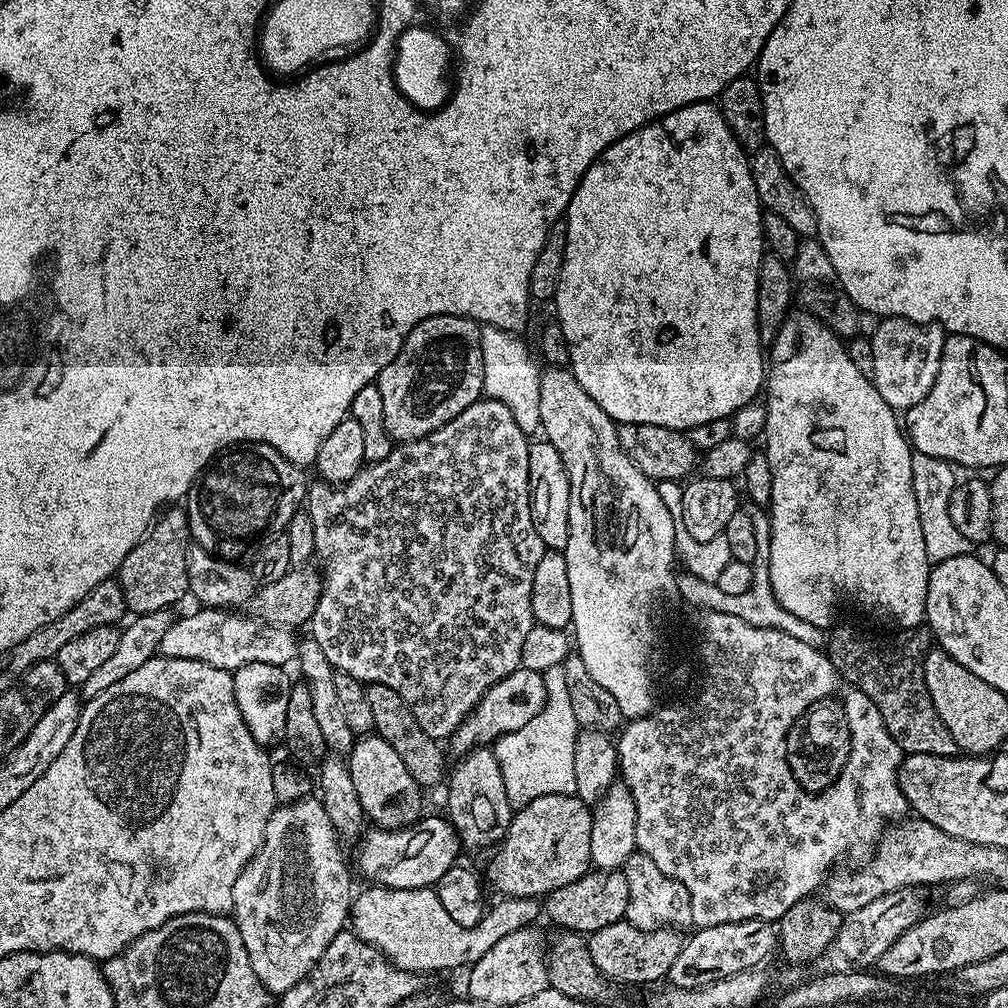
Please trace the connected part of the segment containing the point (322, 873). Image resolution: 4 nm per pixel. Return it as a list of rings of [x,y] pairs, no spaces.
[[[307,798],[277,806],[270,814],[270,822],[266,822],[262,846],[256,852],[256,856],[252,861],[242,870],[242,874],[238,874],[238,882],[234,882],[231,915],[234,917],[238,930],[242,934],[242,942],[246,946],[250,966],[254,966],[258,978],[263,982],[269,993],[282,994],[286,990],[290,990],[310,969],[315,968],[318,958],[322,958],[326,946],[330,946],[332,939],[342,931],[349,919],[354,889],[352,890],[352,876],[348,873],[348,864],[344,861],[343,854],[340,853],[339,842],[341,843],[338,839],[336,827],[332,825],[330,814],[326,814],[324,804],[319,798]]]

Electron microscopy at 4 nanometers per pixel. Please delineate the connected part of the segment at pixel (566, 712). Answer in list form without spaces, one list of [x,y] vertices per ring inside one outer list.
[[[562,686],[548,689],[546,706],[522,730],[514,730],[510,734],[495,741],[494,751],[498,758],[498,766],[502,766],[502,782],[506,782],[506,798],[510,798],[513,809],[524,808],[534,798],[542,798],[546,794],[573,795],[576,790],[574,782],[574,752],[578,725],[574,718],[574,710],[568,705],[568,695]]]

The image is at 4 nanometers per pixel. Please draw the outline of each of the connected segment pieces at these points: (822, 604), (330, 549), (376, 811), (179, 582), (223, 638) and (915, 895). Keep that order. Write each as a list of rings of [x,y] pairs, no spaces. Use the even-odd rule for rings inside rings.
[[[797,314],[789,315],[785,320],[782,330],[778,330],[778,338],[774,338],[774,342],[770,345],[770,359],[766,364],[766,393],[768,392],[768,400],[766,399],[766,407],[768,414],[766,416],[766,426],[764,427],[764,435],[762,437],[762,451],[769,458],[770,471],[773,475],[773,494],[770,503],[770,510],[772,510],[772,517],[767,517],[766,523],[772,528],[772,537],[770,538],[770,582],[774,590],[774,598],[778,598],[778,602],[782,606],[782,610],[790,610],[790,614],[795,614],[798,618],[802,618],[802,622],[810,622],[820,629],[827,629],[828,624],[828,592],[833,592],[836,596],[849,596],[856,604],[861,604],[864,608],[869,608],[872,612],[881,612],[884,616],[889,616],[894,623],[897,624],[897,629],[900,630],[916,630],[925,623],[926,617],[924,611],[926,610],[926,590],[928,589],[928,574],[930,571],[930,561],[926,554],[926,541],[922,538],[921,520],[918,518],[918,506],[914,498],[914,490],[912,483],[914,482],[914,474],[912,473],[912,453],[914,451],[905,429],[896,421],[898,416],[897,409],[890,407],[885,400],[882,399],[882,394],[878,394],[876,385],[872,383],[870,377],[852,366],[851,354],[848,352],[845,341],[826,327],[823,320],[817,318],[814,314],[807,314],[808,316],[796,316]]]
[[[481,398],[466,406],[458,418],[446,422],[446,426],[439,427],[437,431],[422,439],[401,441],[381,462],[367,463],[354,478],[344,484],[334,485],[327,480],[317,479],[316,484],[309,483],[306,488],[306,511],[314,526],[315,555],[319,559],[329,560],[336,567],[326,576],[316,613],[309,623],[311,639],[322,646],[326,658],[336,671],[350,674],[365,685],[380,684],[397,691],[398,696],[410,706],[422,730],[437,740],[446,740],[455,735],[462,721],[489,689],[518,667],[522,658],[522,644],[534,625],[534,570],[538,566],[538,558],[542,558],[546,549],[542,538],[538,538],[532,517],[532,495],[528,492],[529,447],[529,437],[524,435],[518,422],[514,422],[514,414],[510,414],[510,409],[497,400]],[[448,480],[452,480],[452,484],[464,484],[464,488],[452,488],[452,492],[456,492],[452,500],[448,500]]]
[[[375,734],[359,737],[353,743],[352,751],[347,753],[346,759],[350,778],[354,778],[354,786],[358,789],[358,802],[362,802],[365,817],[375,827],[410,827],[425,815],[425,793],[420,784],[414,782],[414,778],[410,778],[406,762],[398,758],[398,753],[394,751],[394,746],[390,746],[390,742]]]
[[[179,507],[165,509],[153,521],[147,535],[134,546],[119,567],[116,579],[122,586],[125,607],[133,615],[167,611],[189,595],[186,558],[192,547],[191,532],[187,513],[176,508]]]
[[[201,607],[200,612],[173,619],[162,634],[159,655],[170,658],[190,658],[206,662],[210,666],[235,670],[250,662],[266,662],[281,666],[291,665],[296,659],[298,636],[295,631],[281,628],[278,624],[266,624],[251,614],[229,614],[223,608]]]
[[[919,887],[894,890],[882,898],[874,898],[870,906],[854,910],[844,916],[842,926],[822,957],[823,967],[829,972],[862,972],[879,965],[882,954],[902,938],[910,926],[924,919],[924,896]]]

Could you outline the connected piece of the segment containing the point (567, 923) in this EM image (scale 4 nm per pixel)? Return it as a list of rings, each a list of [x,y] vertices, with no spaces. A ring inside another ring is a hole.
[[[590,870],[582,878],[554,890],[543,897],[542,912],[561,929],[581,934],[591,934],[602,930],[602,926],[610,926],[614,922],[625,919],[628,915],[628,899],[630,886],[626,886],[623,871],[606,872]]]

